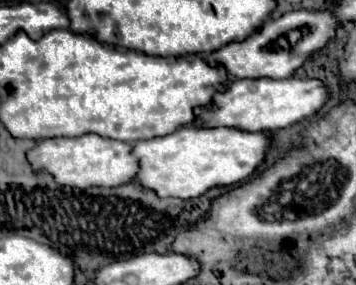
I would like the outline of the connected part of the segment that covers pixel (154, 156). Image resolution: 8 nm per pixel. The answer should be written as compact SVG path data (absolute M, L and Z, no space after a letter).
M179 126L167 136L133 142L131 152L139 162L135 182L153 190L159 198L195 198L213 186L231 186L249 178L265 158L267 140L265 132Z

